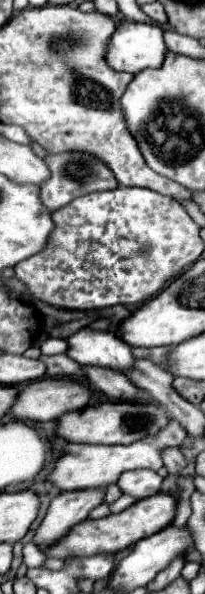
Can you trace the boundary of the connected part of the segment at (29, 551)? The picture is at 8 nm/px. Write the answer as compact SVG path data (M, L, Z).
M26 544L24 546L24 564L28 568L42 568L46 562L46 556L36 548L36 544Z

